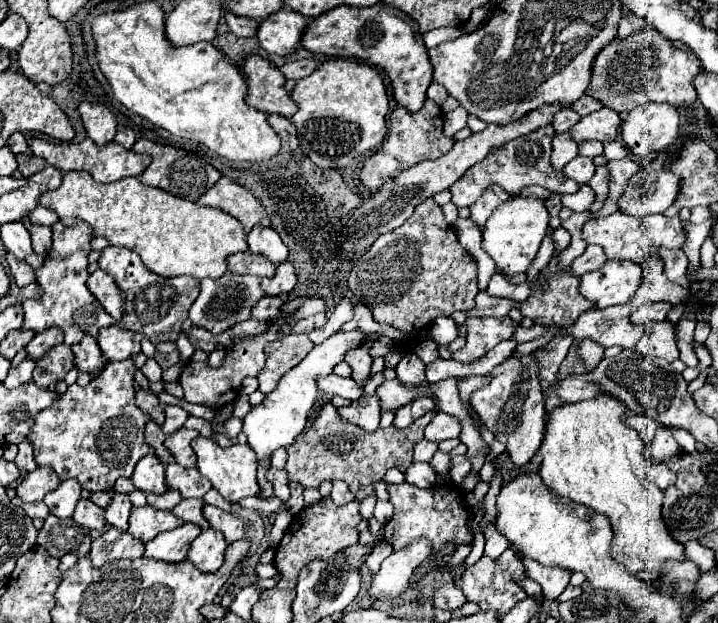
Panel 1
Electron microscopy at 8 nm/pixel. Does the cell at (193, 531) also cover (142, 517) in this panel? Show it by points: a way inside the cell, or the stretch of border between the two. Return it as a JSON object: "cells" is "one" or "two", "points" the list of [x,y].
{"cells":"two","points":[[144,543],[149,542],[149,540],[163,532],[176,530],[184,523]]}

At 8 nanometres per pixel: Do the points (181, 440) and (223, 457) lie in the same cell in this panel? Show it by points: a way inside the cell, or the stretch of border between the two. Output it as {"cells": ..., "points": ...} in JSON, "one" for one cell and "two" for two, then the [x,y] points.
{"cells":"two","points":[[197,467],[197,455],[193,450],[192,443],[193,440],[195,440],[195,438],[198,438],[200,435]]}

